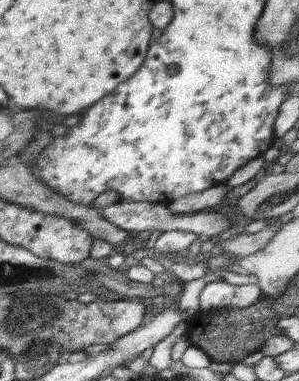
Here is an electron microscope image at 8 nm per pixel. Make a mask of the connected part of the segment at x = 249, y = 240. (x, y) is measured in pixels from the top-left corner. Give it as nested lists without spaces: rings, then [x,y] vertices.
[[[273,220],[259,232],[241,234],[233,239],[220,240],[223,245],[221,251],[222,253],[233,253],[233,255],[251,255],[265,248],[265,245],[275,236],[281,226],[283,226],[281,220]]]

